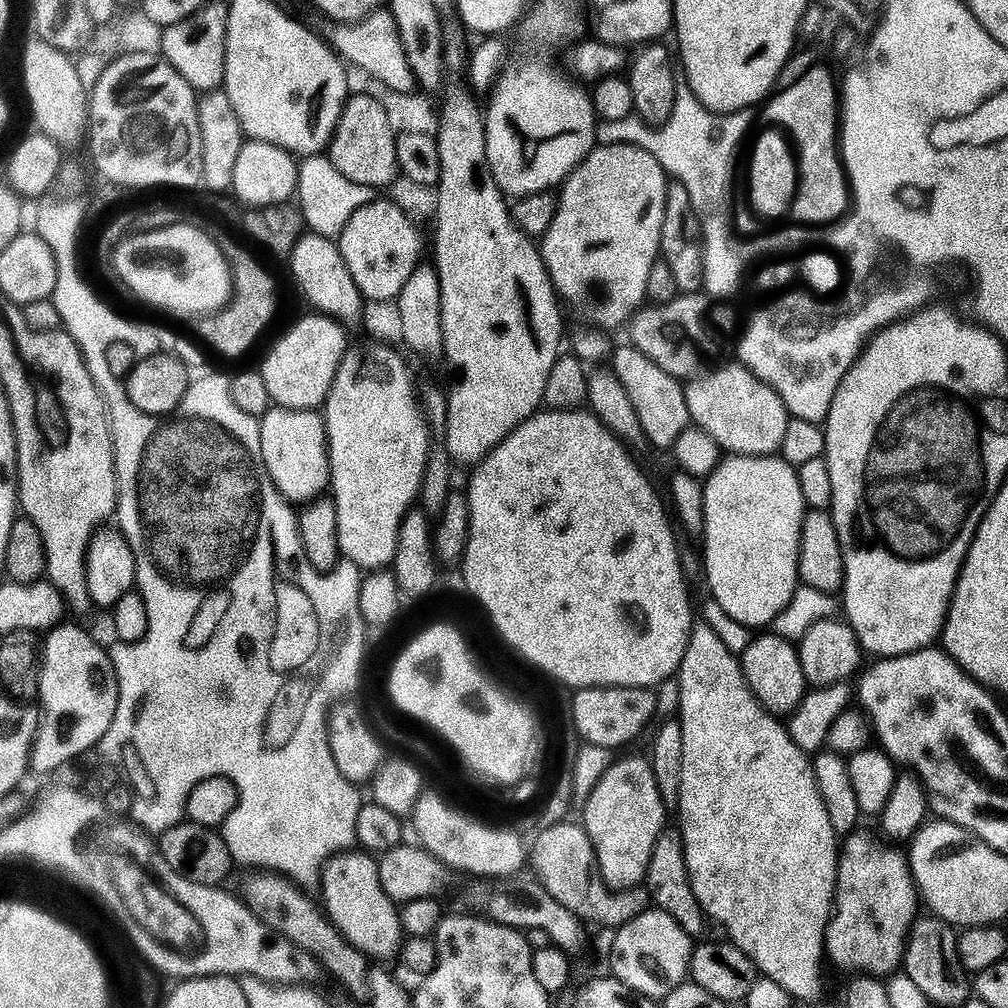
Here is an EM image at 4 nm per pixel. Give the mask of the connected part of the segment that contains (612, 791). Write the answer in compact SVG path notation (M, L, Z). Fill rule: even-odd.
M643 755L613 759L586 798L582 813L582 825L593 844L597 866L608 887L615 890L643 885L654 842L658 842L658 834L666 827L666 807L650 760Z

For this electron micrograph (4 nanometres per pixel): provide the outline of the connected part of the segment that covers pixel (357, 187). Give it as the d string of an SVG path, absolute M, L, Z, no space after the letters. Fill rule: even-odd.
M317 154L305 156L299 161L296 169L295 199L304 216L307 231L314 236L339 237L340 232L350 222L350 214L362 206L366 206L371 200L377 199L377 189L370 186L362 186L362 182L350 182L329 162L327 155Z

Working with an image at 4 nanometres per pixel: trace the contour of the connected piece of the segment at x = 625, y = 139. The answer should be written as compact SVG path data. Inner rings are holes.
M680 80L676 83L672 112L665 123L650 131L649 126L635 115L622 118L618 122L606 120L597 123L596 138L600 144L633 144L653 154L669 177L686 186L693 209L704 208L704 200L708 200L708 196L712 196L712 204L716 204L716 200L723 196L729 149L734 146L734 142L745 139L757 119L758 114L755 112L750 106L729 113L711 112L701 106L687 81Z

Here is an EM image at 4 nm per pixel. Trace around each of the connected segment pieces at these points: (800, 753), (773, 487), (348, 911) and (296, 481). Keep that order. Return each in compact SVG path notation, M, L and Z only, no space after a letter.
M696 618L692 621L692 632L688 635L688 645L682 654L682 662L678 669L678 699L678 721L682 736L678 827L680 837L684 839L684 857L694 894L700 905L704 907L704 915L715 923L717 920L728 931L727 939L740 947L755 962L759 975L769 976L774 982L778 982L782 990L791 994L793 1001L816 1000L824 992L824 980L820 977L820 956L822 960L825 955L824 941L828 931L828 918L834 911L838 833L834 830L834 826L830 826L830 814L826 814L826 806L822 802L822 794L814 778L809 753L800 749L788 733L787 727L760 705L760 699L753 694L746 682L739 655L727 648L703 618Z
M780 454L770 456L737 456L729 455L727 458L721 459L720 463L711 474L703 481L704 485L704 530L702 533L702 541L704 540L704 548L702 546L702 563L703 563L703 579L708 584L708 588L712 591L711 599L722 606L729 614L730 618L734 618L738 623L743 624L749 630L760 630L763 626L771 625L772 620L779 612L788 605L791 596L794 594L798 585L798 558L800 557L800 531L802 530L802 522L806 505L802 498L802 490L798 490L798 478L793 465L784 460Z
M364 850L337 851L323 865L322 880L323 876L322 908L337 932L373 961L388 962L384 960L395 957L402 943L400 914L397 901L382 890L377 857Z
M269 408L265 416L259 417L262 458L269 472L269 478L276 484L277 490L289 502L315 500L329 487L328 478L328 435L324 429L324 418L319 411L307 408Z

